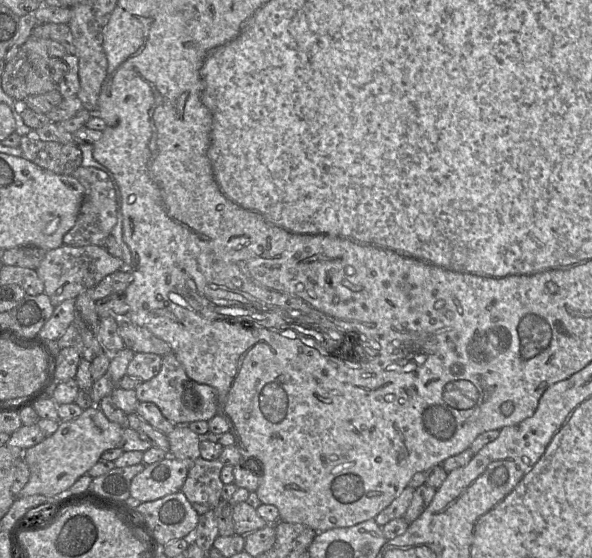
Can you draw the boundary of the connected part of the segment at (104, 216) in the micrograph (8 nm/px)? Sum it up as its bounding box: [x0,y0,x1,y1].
[63,166,117,246]

